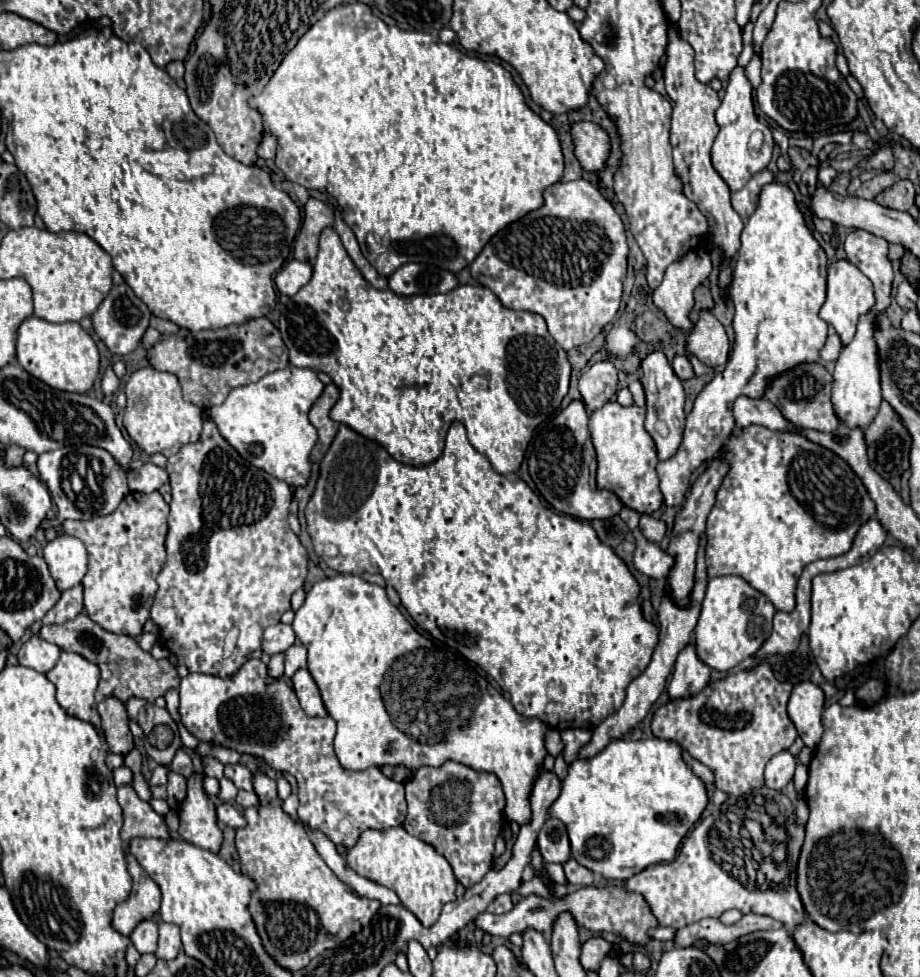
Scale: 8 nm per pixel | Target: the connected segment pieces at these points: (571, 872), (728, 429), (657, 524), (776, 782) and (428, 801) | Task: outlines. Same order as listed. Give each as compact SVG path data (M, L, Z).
M569 858L563 864L563 870L565 870L565 876L567 876L569 884L575 884L575 886L589 886L589 884L593 884L593 872L583 868L581 864L577 864L573 858Z
M777 182L765 186L755 214L743 228L729 288L729 296L735 304L735 342L731 358L725 370L697 396L687 416L683 444L677 454L657 464L661 494L667 506L679 506L683 502L691 474L729 440L735 428L731 412L735 398L763 398L771 382L783 372L799 364L821 360L819 352L827 338L827 322L819 318L819 310L825 302L825 276L827 254L807 228L793 192Z
M643 514L641 520L639 520L639 530L641 530L641 534L643 534L647 540L651 540L651 542L661 542L663 536L667 534L667 524L665 524L663 520L657 520L657 518L653 518L653 516Z
M789 750L775 754L765 766L765 786L773 790L781 790L787 782L793 780L795 764L797 760Z
M445 762L441 768L429 768L429 766L419 768L415 772L415 776L409 782L405 782L405 792L407 792L409 814L403 822L403 828L411 836L417 836L417 838L433 844L433 848L447 858L457 880L465 888L477 884L491 870L493 844L495 844L495 838L503 824L505 796L501 792L499 780L489 772L475 772L473 768L469 768L465 764Z

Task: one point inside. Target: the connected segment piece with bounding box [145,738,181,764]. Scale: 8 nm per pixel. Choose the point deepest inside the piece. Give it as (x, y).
(165, 756)

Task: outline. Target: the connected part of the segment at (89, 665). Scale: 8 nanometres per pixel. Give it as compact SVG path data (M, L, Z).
M61 652L57 666L45 674L57 688L57 702L67 710L69 716L93 724L103 740L101 718L97 712L97 702L93 698L97 688L99 670L93 662L81 658L79 654Z

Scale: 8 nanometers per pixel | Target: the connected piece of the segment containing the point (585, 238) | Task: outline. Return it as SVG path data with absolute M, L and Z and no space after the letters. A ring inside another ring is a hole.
M573 180L573 182L557 182L553 186L549 186L545 190L545 204L539 208L539 210L533 210L529 212L527 216L523 216L521 220L509 224L507 228L503 228L501 232L497 232L489 244L483 248L483 252L473 260L471 264L471 276L485 288L489 288L499 300L503 306L507 308L513 308L513 310L527 310L527 312L535 312L539 316L545 318L547 322L547 328L549 328L549 334L555 338L555 342L563 348L563 350L571 350L571 348L577 348L581 344L587 344L591 342L603 328L605 324L609 324L619 306L621 306L621 294L623 294L623 280L625 280L625 274L627 274L627 240L625 240L625 230L623 230L623 222L619 218L619 214L615 212L615 208L597 192L597 188L593 188L587 180Z

